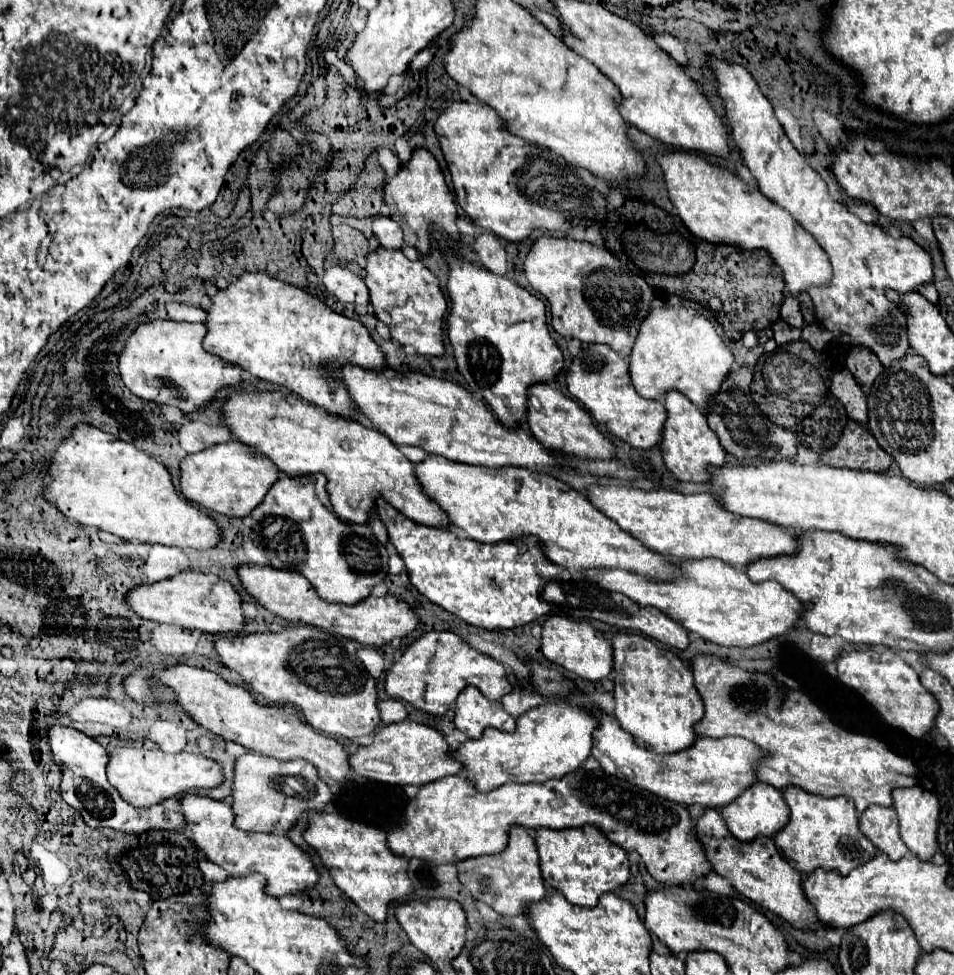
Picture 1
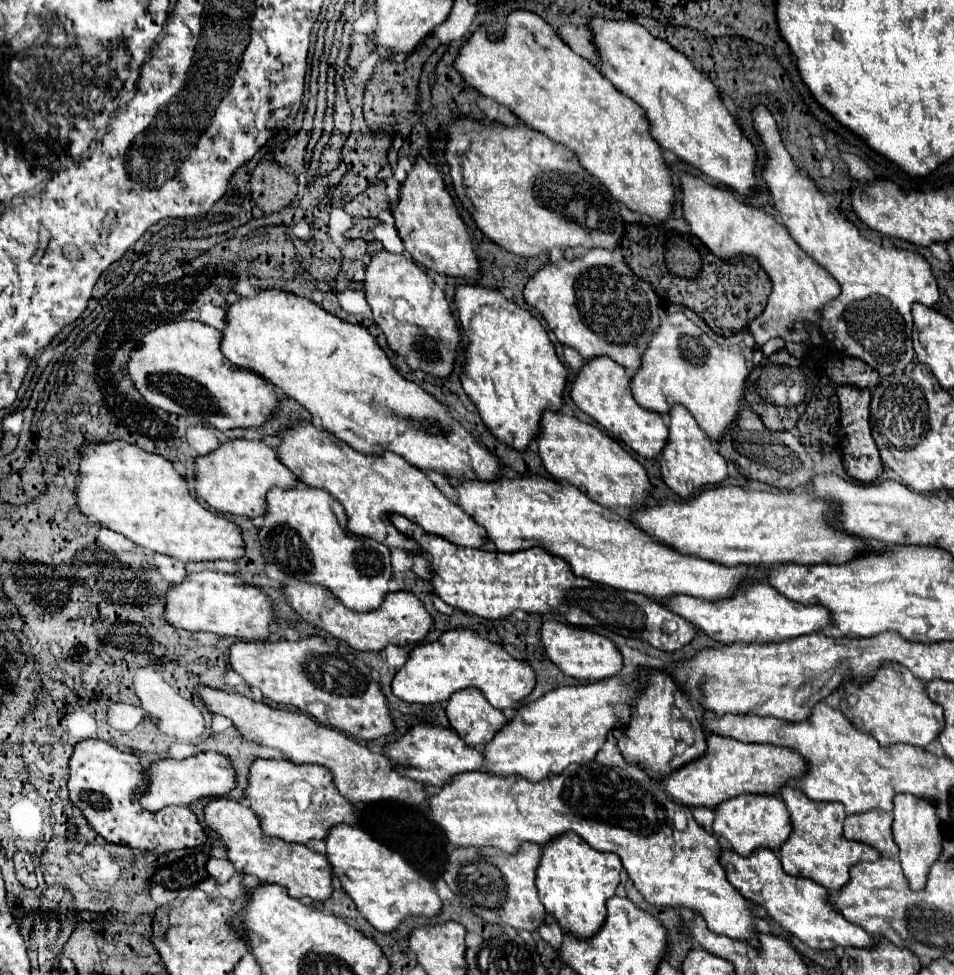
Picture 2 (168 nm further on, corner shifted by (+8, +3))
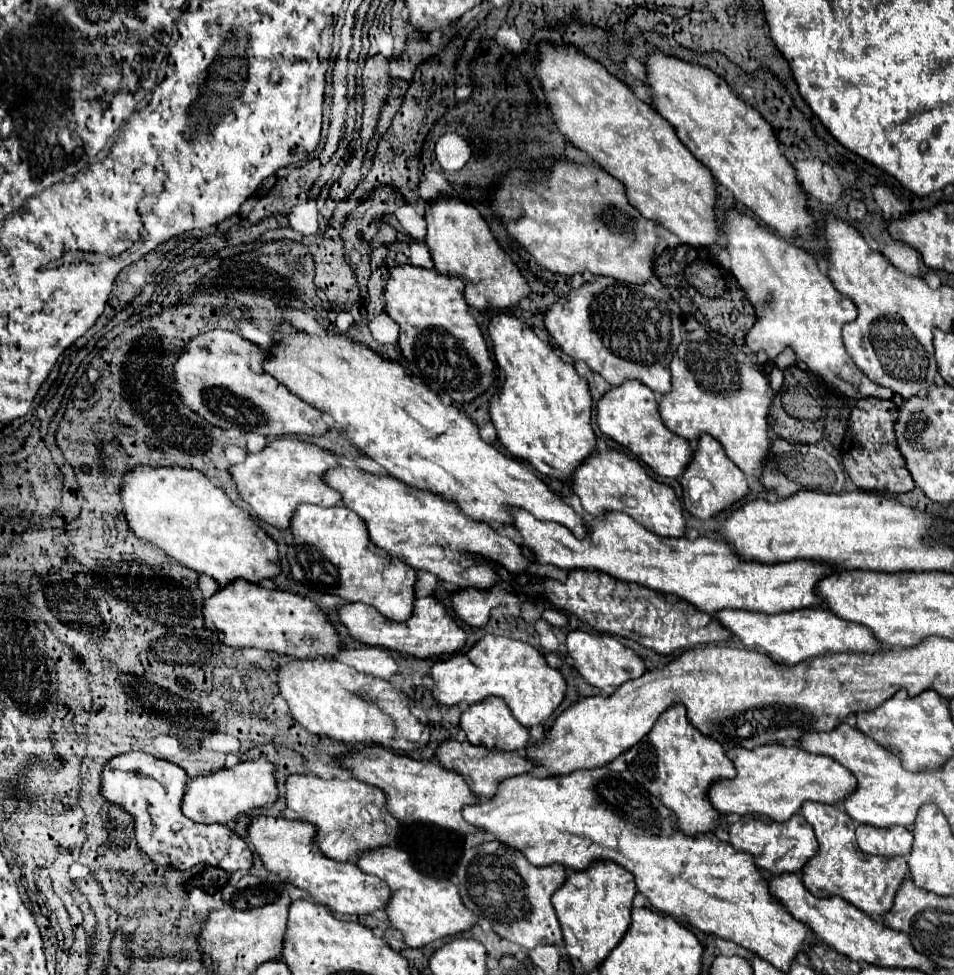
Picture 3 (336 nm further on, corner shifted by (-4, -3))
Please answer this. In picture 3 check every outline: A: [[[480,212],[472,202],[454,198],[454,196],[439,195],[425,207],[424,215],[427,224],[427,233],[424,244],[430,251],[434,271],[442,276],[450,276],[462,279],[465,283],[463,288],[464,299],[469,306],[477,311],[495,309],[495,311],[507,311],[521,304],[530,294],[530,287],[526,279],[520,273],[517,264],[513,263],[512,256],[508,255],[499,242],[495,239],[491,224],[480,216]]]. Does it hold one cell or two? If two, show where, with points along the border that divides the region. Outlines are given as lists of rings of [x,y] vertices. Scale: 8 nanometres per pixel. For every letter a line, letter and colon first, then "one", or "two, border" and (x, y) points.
A: one

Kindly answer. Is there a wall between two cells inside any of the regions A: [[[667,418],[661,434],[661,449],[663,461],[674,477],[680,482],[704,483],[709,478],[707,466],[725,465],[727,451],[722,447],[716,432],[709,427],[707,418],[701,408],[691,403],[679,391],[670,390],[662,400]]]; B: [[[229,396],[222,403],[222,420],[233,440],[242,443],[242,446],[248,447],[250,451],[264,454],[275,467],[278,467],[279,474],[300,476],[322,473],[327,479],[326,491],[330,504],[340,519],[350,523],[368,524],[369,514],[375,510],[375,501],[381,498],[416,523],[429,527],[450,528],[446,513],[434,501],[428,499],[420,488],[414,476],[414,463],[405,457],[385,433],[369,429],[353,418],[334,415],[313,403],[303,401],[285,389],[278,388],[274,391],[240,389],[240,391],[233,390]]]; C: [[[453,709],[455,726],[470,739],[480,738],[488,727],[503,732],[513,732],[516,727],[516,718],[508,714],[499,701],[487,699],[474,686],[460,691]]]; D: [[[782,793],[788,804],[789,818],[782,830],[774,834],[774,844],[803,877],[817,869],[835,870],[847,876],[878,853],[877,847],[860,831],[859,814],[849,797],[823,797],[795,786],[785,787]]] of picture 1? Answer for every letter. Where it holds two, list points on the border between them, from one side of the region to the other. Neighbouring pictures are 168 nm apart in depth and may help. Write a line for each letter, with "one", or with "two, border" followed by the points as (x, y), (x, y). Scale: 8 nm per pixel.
A: one
B: one
C: one
D: one

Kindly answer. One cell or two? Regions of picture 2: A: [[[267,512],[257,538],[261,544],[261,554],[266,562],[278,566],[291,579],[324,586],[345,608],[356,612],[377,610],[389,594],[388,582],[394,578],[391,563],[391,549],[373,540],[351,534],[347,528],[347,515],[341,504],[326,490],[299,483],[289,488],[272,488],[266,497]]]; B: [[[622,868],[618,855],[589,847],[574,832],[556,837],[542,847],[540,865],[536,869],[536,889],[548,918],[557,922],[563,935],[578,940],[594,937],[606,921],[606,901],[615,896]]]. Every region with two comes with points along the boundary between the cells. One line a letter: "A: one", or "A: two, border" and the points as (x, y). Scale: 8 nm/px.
A: one
B: one

